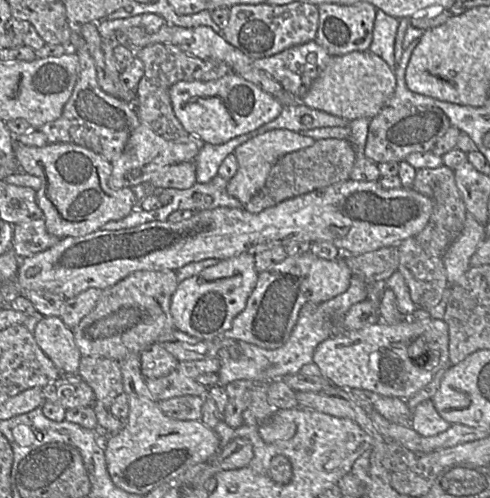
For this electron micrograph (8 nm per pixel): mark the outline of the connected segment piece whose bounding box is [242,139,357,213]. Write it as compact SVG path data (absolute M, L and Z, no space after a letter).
M347 139L318 140L308 148L286 154L271 168L264 186L242 207L260 213L282 201L349 180L356 162L356 152Z

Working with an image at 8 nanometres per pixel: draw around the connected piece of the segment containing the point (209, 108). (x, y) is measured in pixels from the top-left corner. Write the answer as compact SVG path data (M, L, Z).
M233 72L207 82L177 82L170 87L169 95L173 112L185 131L212 145L224 144L260 128L276 119L283 109L274 96Z

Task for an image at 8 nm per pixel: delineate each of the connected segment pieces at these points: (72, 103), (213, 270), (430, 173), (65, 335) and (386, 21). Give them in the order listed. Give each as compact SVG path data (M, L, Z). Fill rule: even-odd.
M71 24L71 45L78 57L78 77L71 96L64 105L61 116L38 130L45 135L49 144L73 143L88 148L111 162L122 153L131 133L141 122L130 104L101 89L94 60L80 33L81 25Z
M241 253L183 280L171 298L170 311L175 329L199 339L220 339L231 328L234 318L244 310L258 275L255 255Z
M447 166L418 169L411 189L429 197L433 210L426 226L416 235L419 246L432 257L441 258L463 230L467 209L455 182L454 170Z
M43 316L33 330L33 336L61 374L77 374L80 350L75 344L73 331L60 316Z
M377 10L373 38L368 51L382 58L391 69L395 67L395 39L398 26L399 19Z

